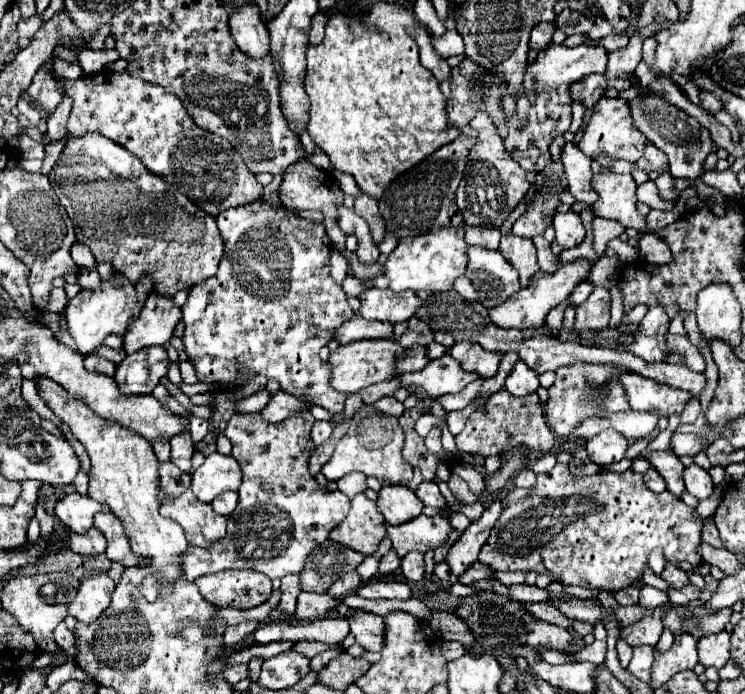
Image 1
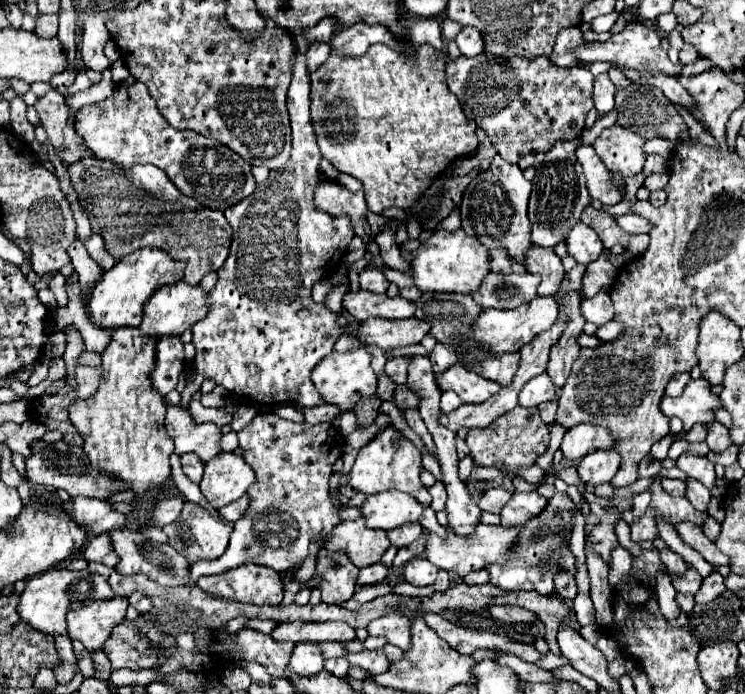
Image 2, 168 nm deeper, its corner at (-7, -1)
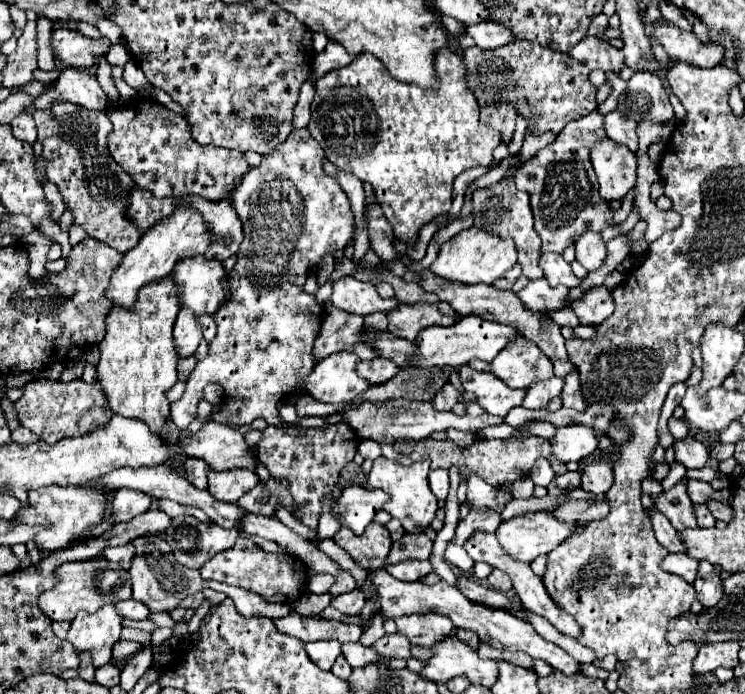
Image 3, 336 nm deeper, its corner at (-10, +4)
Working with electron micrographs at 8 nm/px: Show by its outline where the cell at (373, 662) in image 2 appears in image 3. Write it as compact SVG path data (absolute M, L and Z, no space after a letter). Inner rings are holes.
M385 634L381 640L375 642L373 648L385 658L411 658L411 642L407 642L403 634Z

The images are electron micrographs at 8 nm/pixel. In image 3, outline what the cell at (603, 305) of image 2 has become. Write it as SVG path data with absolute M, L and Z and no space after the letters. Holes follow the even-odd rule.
M597 286L597 288L585 292L583 298L571 302L571 310L577 314L581 324L597 326L613 314L615 302L611 298L611 292L605 286Z

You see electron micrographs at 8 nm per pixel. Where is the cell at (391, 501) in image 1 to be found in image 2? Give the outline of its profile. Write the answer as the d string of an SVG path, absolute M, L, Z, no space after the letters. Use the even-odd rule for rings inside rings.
M396 489L370 495L368 501L362 505L362 515L366 517L366 523L372 529L388 531L416 521L424 529L444 533L444 527L438 523L436 513L430 507L416 503L412 495Z

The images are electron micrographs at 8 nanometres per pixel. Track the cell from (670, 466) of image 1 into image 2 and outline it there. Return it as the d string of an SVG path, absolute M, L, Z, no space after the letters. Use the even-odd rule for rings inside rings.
M686 479L686 499L692 503L694 509L706 511L710 501L710 491L696 479Z

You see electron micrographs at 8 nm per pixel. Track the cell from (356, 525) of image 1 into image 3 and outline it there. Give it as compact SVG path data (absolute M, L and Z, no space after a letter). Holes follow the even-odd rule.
M371 522L363 536L356 536L351 530L341 527L333 540L365 570L385 566L385 558L391 550L389 532L377 522Z

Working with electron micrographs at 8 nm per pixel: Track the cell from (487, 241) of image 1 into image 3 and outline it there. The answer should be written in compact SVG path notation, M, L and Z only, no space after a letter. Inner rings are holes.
M515 264L507 274L503 274L499 280L495 280L493 284L495 284L495 288L499 288L499 290L511 290L511 286L517 282L517 278L521 276L521 266L519 264Z

